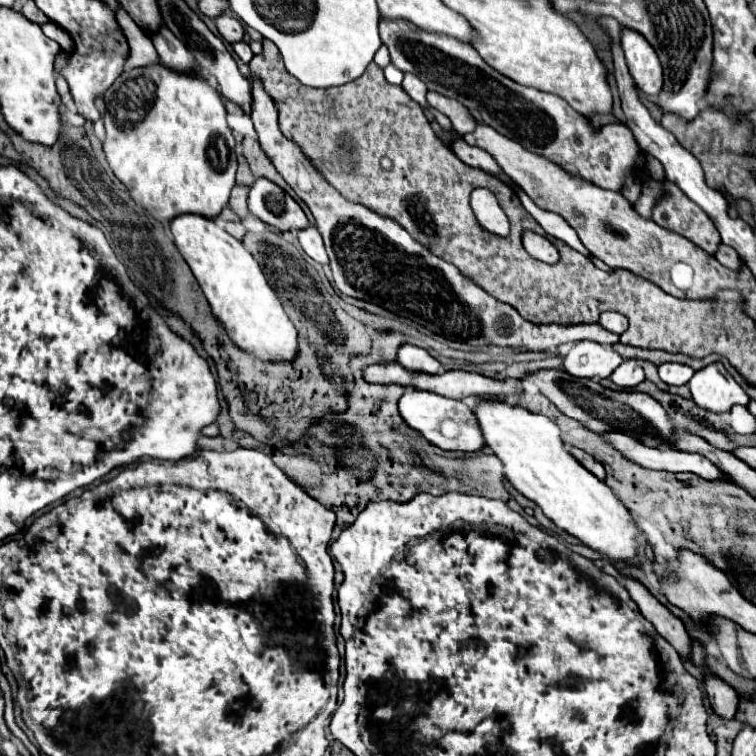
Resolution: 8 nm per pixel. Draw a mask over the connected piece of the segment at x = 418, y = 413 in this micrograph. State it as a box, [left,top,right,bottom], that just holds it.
[399,390,485,452]

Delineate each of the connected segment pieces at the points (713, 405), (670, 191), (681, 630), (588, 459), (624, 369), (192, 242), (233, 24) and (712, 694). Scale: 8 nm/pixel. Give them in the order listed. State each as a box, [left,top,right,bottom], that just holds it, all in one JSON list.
[[689,362,749,412],[653,182,721,254],[625,576,691,658],[571,448,605,480],[611,360,645,388],[169,214,297,360],[215,14,245,44],[703,674,737,718]]

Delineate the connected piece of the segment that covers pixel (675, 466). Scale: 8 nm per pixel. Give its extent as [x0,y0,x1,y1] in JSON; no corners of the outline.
[601,434,723,480]

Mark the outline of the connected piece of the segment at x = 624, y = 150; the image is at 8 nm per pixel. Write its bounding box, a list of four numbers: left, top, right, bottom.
[379,18,641,192]

